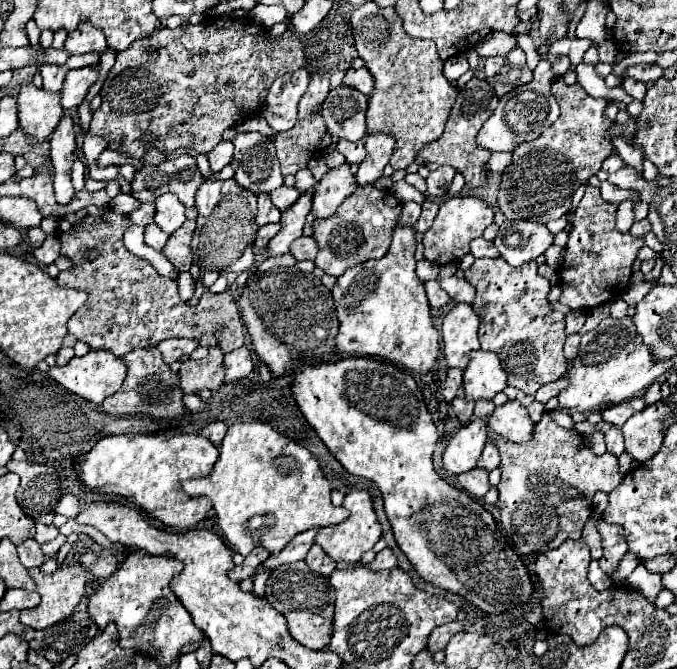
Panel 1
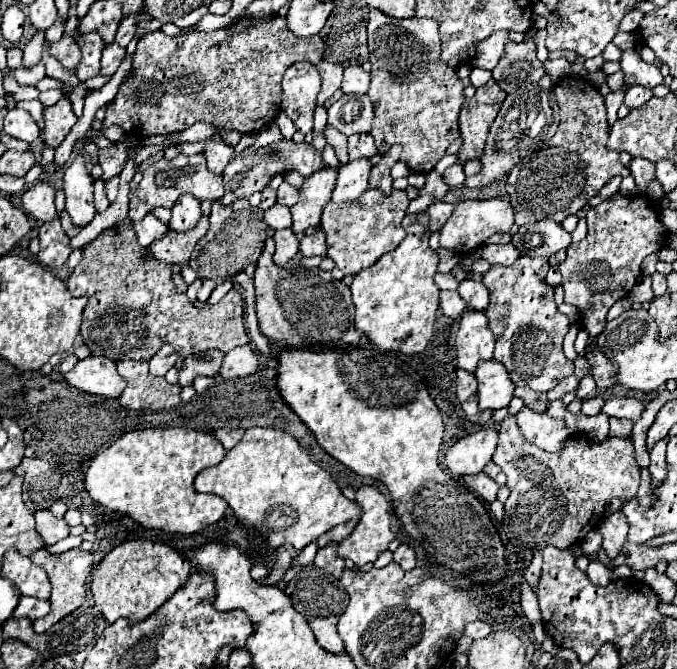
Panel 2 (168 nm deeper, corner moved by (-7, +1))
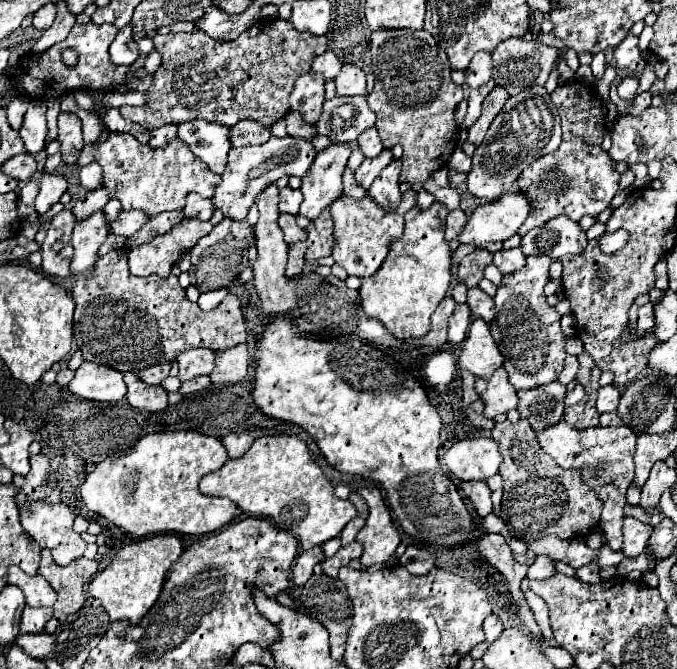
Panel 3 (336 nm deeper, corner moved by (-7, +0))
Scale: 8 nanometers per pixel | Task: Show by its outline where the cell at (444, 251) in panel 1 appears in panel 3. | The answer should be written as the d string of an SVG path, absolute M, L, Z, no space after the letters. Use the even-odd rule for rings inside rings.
M507 192L507 196L501 196L499 200L495 200L491 204L479 206L469 216L465 230L459 234L459 242L461 244L485 244L485 242L491 242L491 240L503 242L503 240L517 234L517 230L527 220L527 216L529 216L529 198L523 192Z

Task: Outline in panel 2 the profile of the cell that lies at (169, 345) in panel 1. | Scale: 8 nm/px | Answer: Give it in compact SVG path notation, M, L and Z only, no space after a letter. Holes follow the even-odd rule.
M165 343L165 345L151 357L151 361L149 361L149 371L151 371L151 375L163 377L163 375L175 365L177 359L179 359L177 351L171 349L169 343Z

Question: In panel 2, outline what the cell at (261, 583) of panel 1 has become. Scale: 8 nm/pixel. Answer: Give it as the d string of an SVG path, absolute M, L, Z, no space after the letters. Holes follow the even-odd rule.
M309 543L295 559L293 559L293 563L291 563L291 567L305 567L305 565L309 565L309 563L313 563L313 559L315 559L315 553L317 553L317 543Z

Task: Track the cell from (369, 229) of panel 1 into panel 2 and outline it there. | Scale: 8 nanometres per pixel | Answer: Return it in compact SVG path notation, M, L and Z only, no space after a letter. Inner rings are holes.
M367 189L357 201L333 203L329 201L321 215L321 229L327 237L327 257L335 261L335 267L345 275L355 275L361 269L371 267L381 255L397 249L405 231L401 219L405 217L409 197L405 191L393 189L391 195L383 195L377 189Z

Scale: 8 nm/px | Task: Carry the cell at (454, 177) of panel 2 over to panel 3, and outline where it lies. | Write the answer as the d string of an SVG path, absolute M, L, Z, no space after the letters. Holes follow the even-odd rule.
M459 146L455 148L451 160L449 160L449 168L461 170L461 172L469 172L471 170L471 156L467 156Z

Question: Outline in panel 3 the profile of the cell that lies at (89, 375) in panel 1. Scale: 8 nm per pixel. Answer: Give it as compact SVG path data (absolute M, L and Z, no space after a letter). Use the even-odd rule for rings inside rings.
M83 362L77 368L75 378L69 384L69 390L83 400L113 404L123 400L127 394L123 374L95 362Z

